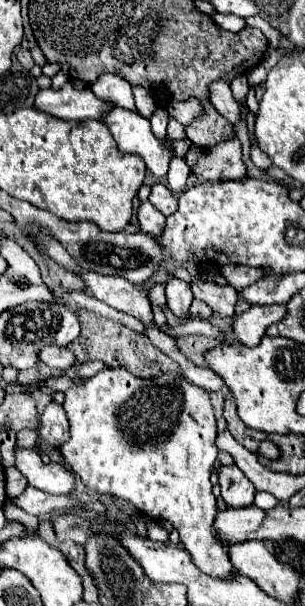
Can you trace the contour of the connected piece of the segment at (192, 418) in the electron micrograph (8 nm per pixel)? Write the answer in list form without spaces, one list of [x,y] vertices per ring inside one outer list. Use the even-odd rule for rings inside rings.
[[[117,367],[105,369],[83,385],[65,393],[63,409],[71,423],[71,437],[61,445],[61,455],[71,471],[97,493],[111,493],[129,501],[153,521],[169,521],[181,535],[181,543],[191,553],[201,571],[213,577],[229,577],[235,569],[229,563],[227,549],[215,537],[213,517],[217,513],[215,495],[211,493],[211,471],[217,459],[215,417],[209,393],[177,373],[163,373],[151,379],[139,379],[131,371]]]

